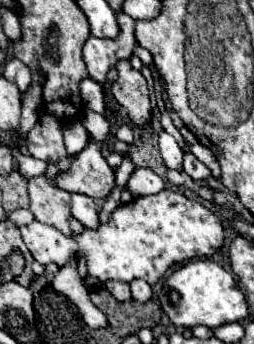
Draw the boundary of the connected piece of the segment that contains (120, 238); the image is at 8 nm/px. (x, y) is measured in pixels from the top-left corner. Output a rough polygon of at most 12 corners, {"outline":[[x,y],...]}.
{"outline":[[163,189],[65,237],[33,221],[41,265],[87,259],[89,277],[155,285],[171,265],[211,257],[221,217]]}

